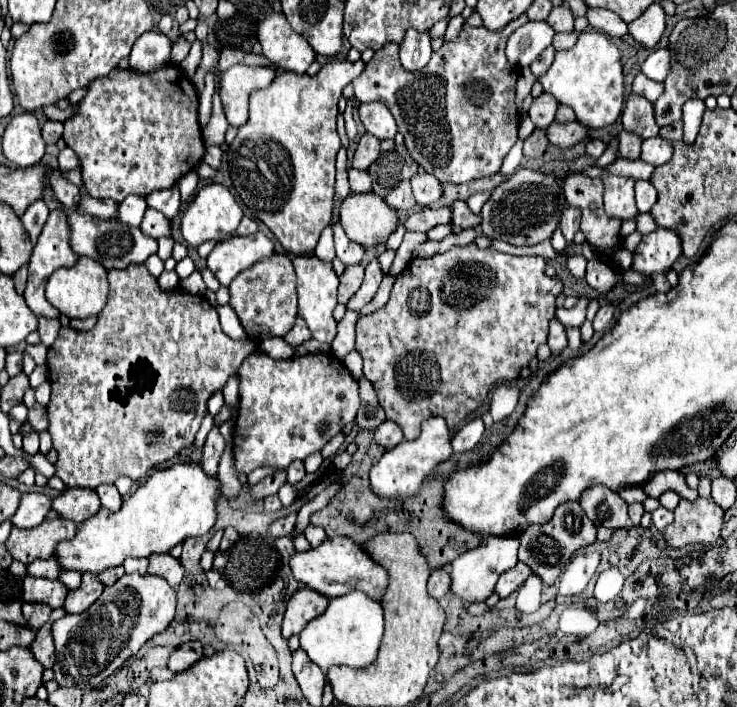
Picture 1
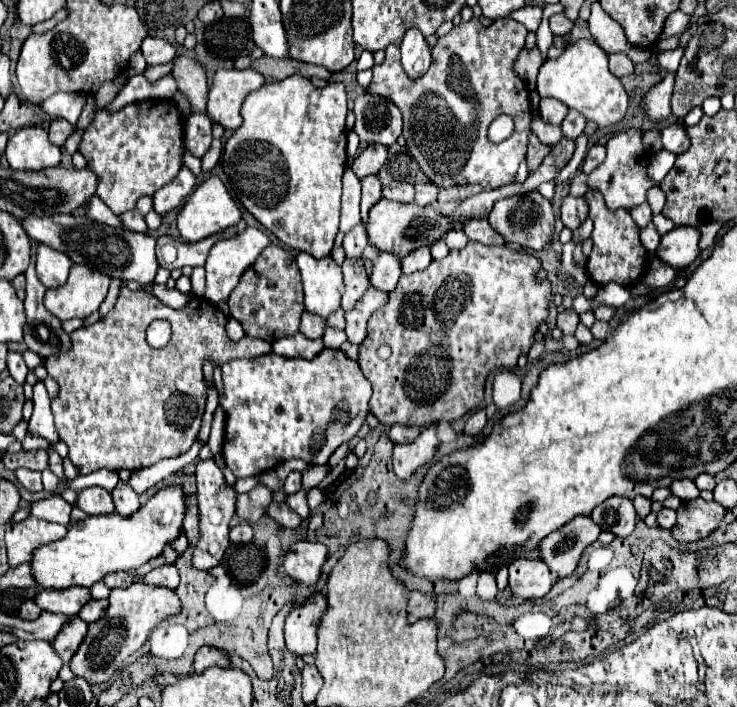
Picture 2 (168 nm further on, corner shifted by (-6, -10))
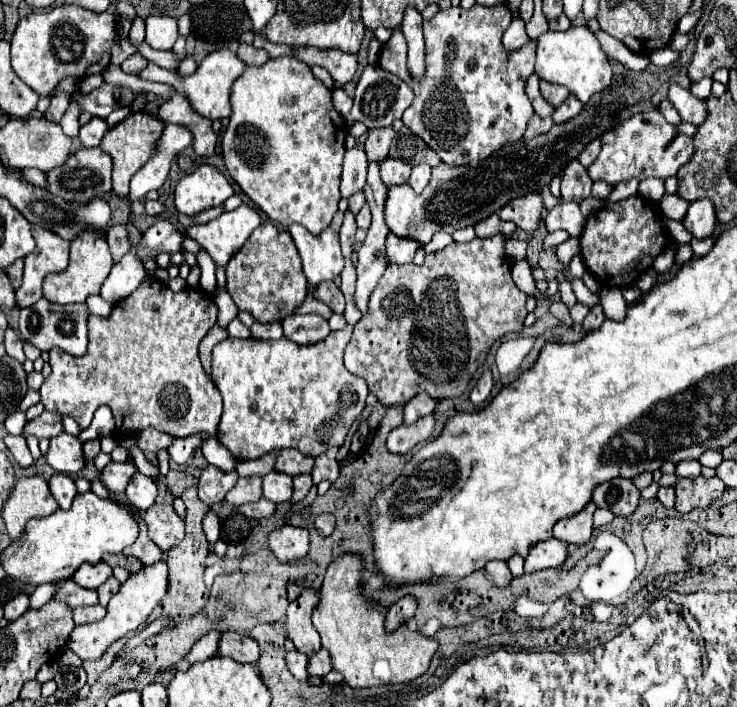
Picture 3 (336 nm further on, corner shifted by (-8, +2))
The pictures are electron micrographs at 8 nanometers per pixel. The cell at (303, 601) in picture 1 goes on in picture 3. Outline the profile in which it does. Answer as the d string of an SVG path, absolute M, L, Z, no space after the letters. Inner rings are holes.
M305 588L301 596L287 608L287 636L293 640L295 648L307 656L315 654L321 648L319 632L311 622L311 612L319 602L319 592Z

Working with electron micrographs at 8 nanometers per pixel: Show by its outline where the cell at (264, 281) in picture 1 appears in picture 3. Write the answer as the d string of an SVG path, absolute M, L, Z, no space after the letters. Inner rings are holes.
M261 224L243 244L243 248L229 260L227 268L227 292L239 310L253 314L257 322L269 324L283 320L301 306L307 296L307 280L301 270L301 258L287 230L279 230L273 224Z

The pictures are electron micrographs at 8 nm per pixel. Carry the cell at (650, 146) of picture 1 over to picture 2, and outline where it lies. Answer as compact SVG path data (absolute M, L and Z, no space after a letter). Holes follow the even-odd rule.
M675 120L675 122L667 124L661 130L661 140L663 140L663 148L667 148L667 150L671 150L675 154L681 154L691 146L687 128L685 128L685 124L681 120Z

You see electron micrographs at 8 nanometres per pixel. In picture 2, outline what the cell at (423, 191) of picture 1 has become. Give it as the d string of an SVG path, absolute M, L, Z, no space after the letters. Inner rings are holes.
M431 182L415 184L415 204L429 206L435 198L437 198L437 186L433 186Z

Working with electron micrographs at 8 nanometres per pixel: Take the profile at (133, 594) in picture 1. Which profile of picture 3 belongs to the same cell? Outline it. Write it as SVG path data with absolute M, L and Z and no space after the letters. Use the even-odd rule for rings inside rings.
M157 562L155 566L143 566L137 574L129 574L129 578L121 584L119 592L109 600L105 620L93 622L93 624L75 626L75 630L69 636L67 646L81 660L99 660L113 642L117 642L119 638L123 638L127 634L137 632L141 628L141 624L145 624L147 616L153 612L153 608L167 594L167 576L169 576L169 572L167 572L167 564L165 562Z

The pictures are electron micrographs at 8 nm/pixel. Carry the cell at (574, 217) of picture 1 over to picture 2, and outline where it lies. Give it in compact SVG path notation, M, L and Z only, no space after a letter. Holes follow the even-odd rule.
M567 196L563 200L561 220L567 228L577 230L583 224L583 220L587 218L587 214L589 214L589 206L587 206L585 196Z

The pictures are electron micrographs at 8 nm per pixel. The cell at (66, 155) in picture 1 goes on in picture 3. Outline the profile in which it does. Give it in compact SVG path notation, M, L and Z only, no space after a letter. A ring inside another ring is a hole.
M93 116L85 126L81 126L81 130L79 130L79 140L81 140L81 144L87 146L87 148L99 146L99 142L101 142L101 138L103 138L103 134L105 134L107 130L109 130L107 122L105 122L103 118Z

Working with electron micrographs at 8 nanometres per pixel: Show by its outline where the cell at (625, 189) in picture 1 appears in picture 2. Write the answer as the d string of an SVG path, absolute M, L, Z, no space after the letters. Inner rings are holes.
M625 130L625 132L611 136L609 142L605 144L607 156L605 156L603 164L599 164L587 178L589 190L603 194L603 198L611 210L619 210L619 208L631 210L633 206L641 204L645 200L647 190L655 186L655 182L647 176L649 150L645 150L641 138L643 138L643 132L639 132L639 130Z

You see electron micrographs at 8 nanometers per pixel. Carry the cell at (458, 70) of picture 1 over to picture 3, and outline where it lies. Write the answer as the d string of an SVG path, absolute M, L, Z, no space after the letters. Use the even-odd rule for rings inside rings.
M475 4L471 10L463 10L461 6L439 10L435 18L423 24L425 44L427 44L427 76L421 82L415 82L407 72L407 44L403 38L401 28L393 30L393 36L389 42L381 46L379 66L387 72L393 72L401 80L405 80L407 86L415 92L413 104L403 114L403 124L417 134L447 166L463 166L479 160L487 160L493 152L503 148L503 144L515 142L523 138L523 132L527 128L527 122L533 116L531 102L527 100L527 94L523 92L529 76L533 74L533 62L535 62L535 44L529 44L515 54L507 54L503 50L501 38L503 32L509 28L513 20L511 10L505 4L497 6L479 6Z

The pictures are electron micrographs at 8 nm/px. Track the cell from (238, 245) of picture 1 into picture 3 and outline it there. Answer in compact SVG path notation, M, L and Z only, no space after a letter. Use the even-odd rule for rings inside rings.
M243 204L231 212L223 212L219 218L207 224L189 228L187 236L197 240L211 254L215 266L225 268L231 256L239 252L239 248L247 242L259 224L261 216Z

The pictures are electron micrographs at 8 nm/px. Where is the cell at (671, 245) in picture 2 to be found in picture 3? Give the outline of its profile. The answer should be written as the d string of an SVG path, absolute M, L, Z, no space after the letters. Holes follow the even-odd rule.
M705 198L705 200L697 200L695 204L691 204L681 222L683 222L685 230L691 232L691 236L697 240L711 236L711 232L715 228L715 210L713 210L711 200Z

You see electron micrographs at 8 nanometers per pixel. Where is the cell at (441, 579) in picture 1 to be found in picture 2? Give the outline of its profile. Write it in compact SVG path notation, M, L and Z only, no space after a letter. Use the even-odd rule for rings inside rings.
M411 592L409 594L409 606L407 606L407 622L413 624L421 618L431 618L435 614L435 596L425 596L423 592Z

